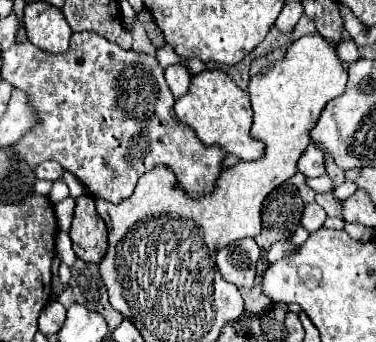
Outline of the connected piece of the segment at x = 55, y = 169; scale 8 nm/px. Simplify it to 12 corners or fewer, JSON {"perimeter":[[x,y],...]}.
{"perimeter":[[54,162],[36,166],[36,176],[44,180],[58,180],[62,166]]}

